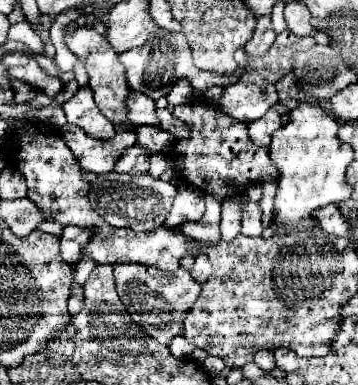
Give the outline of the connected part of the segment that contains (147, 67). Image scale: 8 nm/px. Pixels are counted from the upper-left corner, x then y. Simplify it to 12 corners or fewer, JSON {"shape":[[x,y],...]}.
{"shape":[[160,30],[120,54],[130,88],[152,100],[182,76],[206,92],[218,74],[194,68],[182,32]]}

